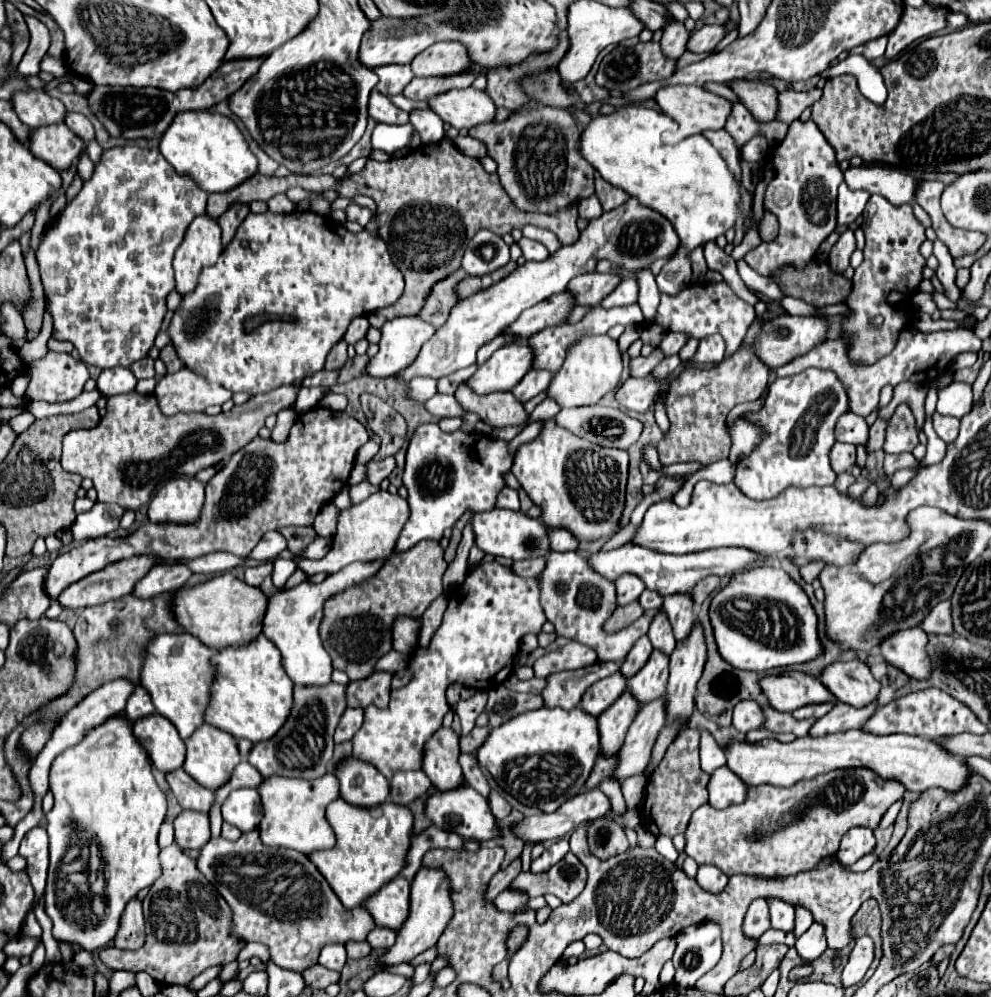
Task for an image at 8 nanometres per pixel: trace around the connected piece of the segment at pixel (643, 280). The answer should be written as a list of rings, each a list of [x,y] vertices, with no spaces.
[[[646,269],[646,271],[640,271],[636,273],[638,275],[638,287],[640,287],[640,297],[638,297],[638,305],[644,313],[644,327],[650,327],[652,325],[652,319],[656,315],[656,309],[658,309],[658,303],[660,303],[660,291],[656,287],[656,281],[654,281],[654,275]]]

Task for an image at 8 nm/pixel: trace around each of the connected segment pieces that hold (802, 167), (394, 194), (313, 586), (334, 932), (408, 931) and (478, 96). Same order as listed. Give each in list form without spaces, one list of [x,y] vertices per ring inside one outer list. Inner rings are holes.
[[[810,119],[806,123],[794,121],[788,129],[788,135],[782,143],[778,143],[776,153],[772,157],[772,165],[776,169],[776,177],[770,181],[766,195],[764,195],[764,209],[774,211],[780,221],[780,233],[770,243],[760,243],[756,249],[752,249],[744,259],[746,263],[762,277],[774,277],[782,267],[794,267],[804,269],[816,255],[820,243],[836,229],[836,191],[838,185],[844,181],[844,173],[836,161],[836,151],[826,141],[818,125]]]
[[[448,137],[430,145],[420,145],[418,149],[406,153],[404,157],[390,159],[386,163],[368,159],[360,173],[344,181],[338,181],[332,175],[310,177],[310,175],[290,173],[288,177],[278,179],[278,177],[266,177],[258,173],[254,175],[254,179],[248,179],[246,183],[242,183],[242,187],[236,187],[234,191],[228,191],[226,195],[210,195],[208,215],[212,219],[218,219],[234,203],[268,201],[276,193],[284,193],[288,187],[298,187],[298,185],[308,191],[336,189],[340,197],[348,197],[348,199],[352,199],[354,195],[366,195],[374,199],[378,231],[382,231],[382,239],[388,245],[392,261],[404,273],[404,279],[406,279],[406,289],[402,293],[402,299],[370,315],[370,323],[376,329],[380,329],[382,323],[392,321],[396,317],[418,315],[432,287],[438,281],[452,275],[460,267],[462,255],[470,239],[480,229],[488,229],[502,237],[506,233],[512,233],[512,229],[522,229],[524,225],[536,225],[536,227],[554,231],[562,245],[572,245],[580,235],[576,227],[576,219],[578,219],[576,203],[556,211],[554,215],[520,211],[510,201],[504,187],[500,185],[498,175],[486,173],[478,159],[464,155],[456,147],[456,141]]]
[[[388,557],[368,561],[368,563],[354,561],[354,563],[346,565],[344,569],[340,569],[338,573],[328,575],[328,579],[324,579],[322,583],[302,581],[300,585],[288,589],[288,591],[276,591],[276,595],[272,595],[268,599],[262,633],[280,649],[282,667],[296,685],[324,685],[326,681],[330,681],[332,661],[330,661],[330,655],[326,653],[326,649],[322,647],[322,641],[318,635],[318,627],[322,621],[322,613],[324,613],[324,603],[330,597],[334,597],[336,593],[342,593],[342,591],[374,577],[384,567],[386,561],[388,561]]]
[[[258,831],[244,833],[238,841],[212,837],[200,849],[196,867],[230,903],[234,911],[234,935],[244,941],[264,943],[278,967],[302,973],[318,963],[324,945],[366,941],[366,935],[376,927],[366,907],[342,907],[326,879],[322,879],[304,853],[264,847]]]
[[[420,869],[412,881],[410,891],[410,915],[404,921],[404,925],[396,931],[396,943],[378,957],[376,971],[384,971],[386,967],[398,965],[398,963],[410,963],[416,955],[422,951],[434,947],[438,943],[438,937],[446,929],[446,923],[450,921],[450,891],[446,891],[446,877],[438,869]]]
[[[474,87],[468,89],[458,89],[458,91],[448,91],[446,95],[438,95],[438,99],[428,99],[430,107],[434,113],[440,115],[440,119],[456,129],[472,129],[482,123],[492,123],[496,115],[496,105],[490,99],[486,91],[478,91]]]

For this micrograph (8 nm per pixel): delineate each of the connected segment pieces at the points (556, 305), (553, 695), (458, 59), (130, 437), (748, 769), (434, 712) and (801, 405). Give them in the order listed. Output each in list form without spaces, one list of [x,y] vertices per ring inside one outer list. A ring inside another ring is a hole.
[[[566,291],[562,295],[554,295],[550,299],[546,299],[546,303],[538,303],[538,307],[530,307],[526,309],[520,319],[516,319],[510,327],[506,327],[502,331],[502,335],[514,335],[516,339],[528,339],[534,333],[550,327],[550,325],[562,325],[564,319],[568,317],[568,313],[572,311],[572,303],[570,303],[570,295],[566,295]]]
[[[596,661],[590,667],[576,669],[576,671],[562,671],[550,675],[548,687],[542,691],[546,699],[546,707],[562,707],[562,709],[574,709],[588,687],[592,687],[596,681],[610,677],[620,669],[618,663],[602,663]]]
[[[454,41],[434,43],[422,55],[414,57],[410,63],[416,77],[450,77],[470,71],[470,59],[466,47]]]
[[[284,385],[278,387],[270,393],[254,395],[248,403],[236,405],[228,413],[220,415],[206,415],[206,413],[176,413],[172,417],[166,417],[158,401],[152,393],[140,395],[136,391],[126,393],[126,395],[114,395],[108,397],[106,405],[106,415],[100,419],[100,423],[94,429],[78,429],[70,431],[64,437],[64,453],[62,453],[62,467],[66,471],[78,473],[82,477],[90,477],[94,481],[94,487],[98,491],[98,501],[100,503],[118,503],[124,509],[138,509],[140,505],[148,503],[152,493],[164,485],[168,479],[180,477],[180,475],[196,475],[198,471],[212,467],[220,461],[226,461],[230,455],[234,455],[238,449],[248,445],[260,427],[264,427],[264,419],[272,413],[278,413],[280,409],[286,409],[296,401],[298,385]]]
[[[854,729],[824,737],[800,737],[792,743],[780,743],[776,739],[762,739],[756,743],[730,739],[724,747],[724,753],[728,759],[728,767],[748,785],[768,783],[778,787],[790,787],[802,779],[812,779],[834,769],[866,767],[886,781],[902,783],[906,791],[922,793],[930,787],[940,787],[948,793],[954,793],[960,791],[972,775],[964,759],[954,757],[932,739],[914,735],[874,735]]]
[[[496,561],[476,567],[464,585],[448,597],[448,609],[430,647],[416,649],[410,659],[408,667],[414,671],[414,679],[390,693],[390,705],[386,709],[364,709],[364,725],[352,739],[354,755],[374,763],[386,779],[398,769],[420,769],[426,739],[442,727],[442,717],[450,710],[446,687],[460,683],[476,691],[488,691],[490,687],[502,685],[512,673],[520,639],[526,633],[538,635],[544,623],[546,617],[540,605],[536,577],[520,577]]]
[[[806,369],[798,375],[776,379],[770,385],[770,393],[768,393],[768,399],[764,401],[762,409],[746,413],[746,419],[750,423],[760,425],[764,435],[762,435],[760,445],[746,459],[738,461],[738,465],[736,465],[734,483],[738,485],[738,489],[754,501],[764,501],[764,499],[772,499],[772,497],[780,495],[780,491],[784,491],[784,487],[788,487],[788,485],[796,485],[796,487],[832,485],[836,481],[836,473],[830,467],[828,455],[830,455],[832,445],[836,443],[834,425],[836,425],[838,417],[844,415],[846,411],[848,411],[848,395],[834,371]]]

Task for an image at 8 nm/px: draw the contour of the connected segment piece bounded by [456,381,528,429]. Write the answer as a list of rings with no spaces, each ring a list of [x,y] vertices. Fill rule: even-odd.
[[[464,381],[456,389],[456,399],[462,403],[462,407],[466,407],[468,413],[480,415],[482,421],[492,425],[494,429],[524,425],[528,419],[528,413],[524,411],[522,403],[510,391],[494,391],[488,395],[478,395]]]

